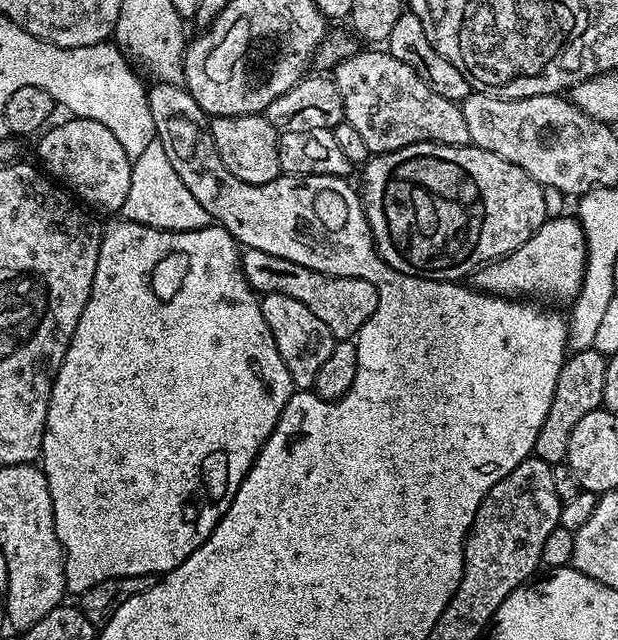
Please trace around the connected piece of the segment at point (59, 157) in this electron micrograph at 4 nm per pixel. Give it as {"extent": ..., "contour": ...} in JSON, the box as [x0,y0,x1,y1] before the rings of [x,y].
{"extent":[45,116,133,212],"contour":[[[74,116],[66,119],[62,126],[55,127],[45,136],[49,141],[49,147],[45,150],[48,173],[57,180],[65,177],[66,183],[85,182],[89,178],[88,205],[98,206],[101,210],[120,212],[131,188],[133,171],[133,164],[127,152],[123,152],[119,140],[115,140],[115,136],[111,136],[111,132],[103,128],[103,124]]]}

